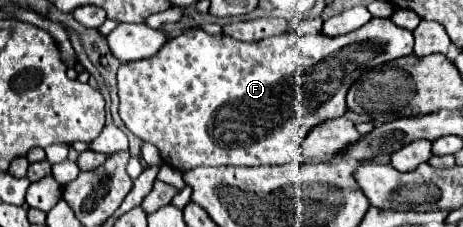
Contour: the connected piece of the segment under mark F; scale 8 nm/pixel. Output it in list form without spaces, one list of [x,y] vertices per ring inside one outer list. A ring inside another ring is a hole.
[[[371,18],[365,26],[341,34],[341,36],[327,36],[323,32],[319,34],[307,34],[307,36],[299,36],[295,32],[285,32],[279,36],[271,36],[271,38],[263,38],[257,42],[239,42],[233,40],[231,36],[225,34],[207,34],[201,28],[191,28],[187,32],[183,32],[181,36],[169,40],[169,44],[165,44],[155,56],[145,58],[145,60],[135,60],[135,62],[125,62],[121,64],[119,72],[117,72],[117,84],[119,84],[119,116],[125,122],[125,126],[143,142],[149,142],[153,146],[157,146],[161,150],[161,158],[165,164],[187,172],[191,168],[197,166],[263,166],[263,164],[285,164],[291,162],[295,156],[301,154],[301,144],[307,138],[309,130],[329,118],[335,116],[343,116],[347,110],[345,104],[345,96],[347,96],[347,88],[353,86],[353,82],[357,78],[361,78],[369,68],[375,68],[379,64],[385,64],[389,60],[401,58],[401,56],[409,56],[413,54],[413,32],[407,28],[397,26],[395,22],[391,22],[389,18]]]

